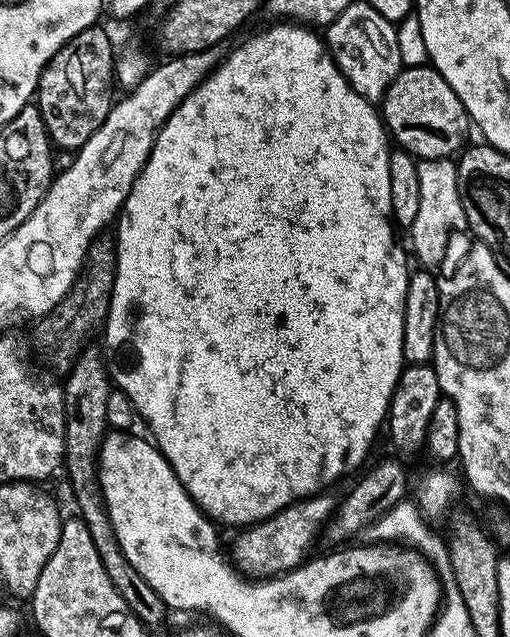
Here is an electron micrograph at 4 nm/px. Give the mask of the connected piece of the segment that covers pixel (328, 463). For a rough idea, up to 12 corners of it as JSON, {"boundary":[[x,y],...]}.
{"boundary":[[293,21],[157,131],[103,358],[210,519],[364,461],[390,136]]}

